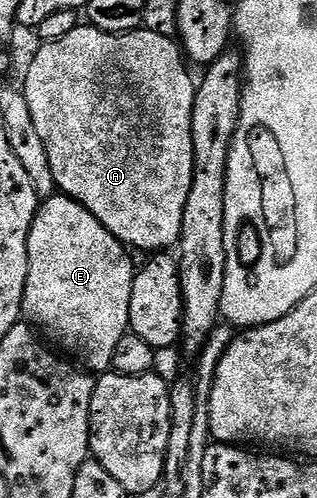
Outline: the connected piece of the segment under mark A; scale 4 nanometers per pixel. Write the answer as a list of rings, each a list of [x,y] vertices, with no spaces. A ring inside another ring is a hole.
[[[79,25],[67,33],[67,37],[50,39],[40,44],[42,47],[33,55],[29,63],[29,72],[25,75],[23,94],[27,109],[31,109],[31,118],[35,121],[35,130],[47,149],[47,161],[51,161],[51,173],[54,184],[60,194],[69,196],[81,203],[111,232],[126,248],[138,247],[145,253],[161,253],[181,238],[183,209],[187,209],[187,193],[191,193],[191,177],[195,165],[193,152],[193,110],[198,84],[189,76],[186,56],[178,40],[168,35],[151,33],[144,29],[128,31],[126,35],[112,35],[92,25]]]

